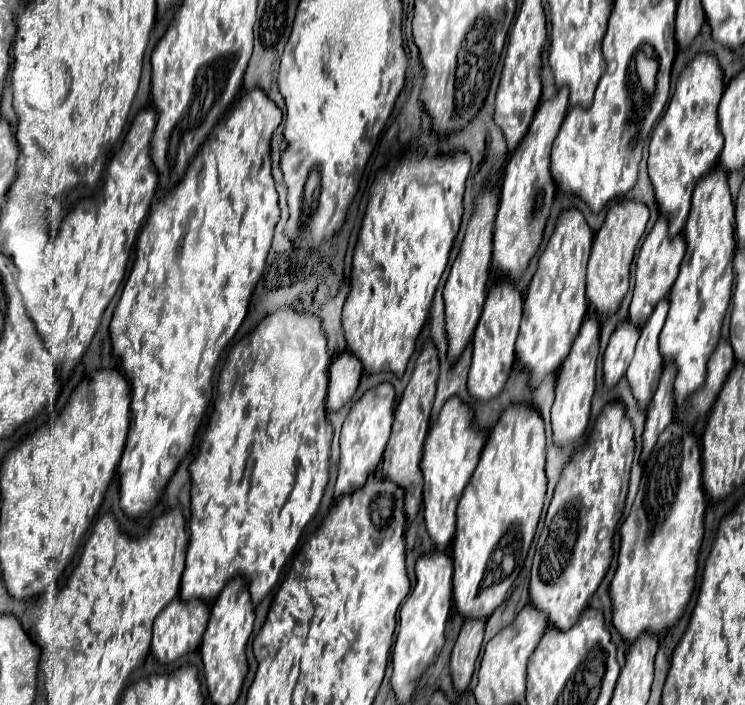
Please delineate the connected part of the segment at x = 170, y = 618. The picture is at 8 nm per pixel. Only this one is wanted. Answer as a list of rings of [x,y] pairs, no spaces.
[[[173,599],[155,619],[153,623],[153,641],[151,641],[151,653],[161,663],[171,663],[177,657],[195,651],[201,643],[201,635],[205,631],[209,619],[209,605],[205,601],[181,601]]]

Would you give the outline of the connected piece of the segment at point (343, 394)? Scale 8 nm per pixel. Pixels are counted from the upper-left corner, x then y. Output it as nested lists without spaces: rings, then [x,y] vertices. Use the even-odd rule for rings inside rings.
[[[345,351],[335,357],[329,365],[329,393],[327,393],[327,411],[339,411],[351,397],[359,385],[363,365],[361,361]]]

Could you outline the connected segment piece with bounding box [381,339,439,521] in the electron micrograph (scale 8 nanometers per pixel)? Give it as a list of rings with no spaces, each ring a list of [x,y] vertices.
[[[425,341],[423,349],[415,361],[415,369],[413,375],[403,391],[403,397],[395,409],[395,423],[393,423],[393,431],[389,437],[389,443],[385,447],[383,453],[383,465],[381,471],[387,479],[391,479],[393,483],[397,483],[399,487],[403,487],[405,491],[405,511],[409,521],[417,515],[419,507],[421,507],[421,491],[423,491],[423,475],[419,469],[421,463],[421,455],[423,455],[423,441],[429,429],[429,413],[431,413],[431,405],[433,405],[433,397],[435,397],[435,383],[437,383],[437,375],[439,375],[439,359],[437,359],[437,349],[433,345],[433,341]]]

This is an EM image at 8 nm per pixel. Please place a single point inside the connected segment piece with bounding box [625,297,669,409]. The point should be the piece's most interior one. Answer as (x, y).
(643, 374)

